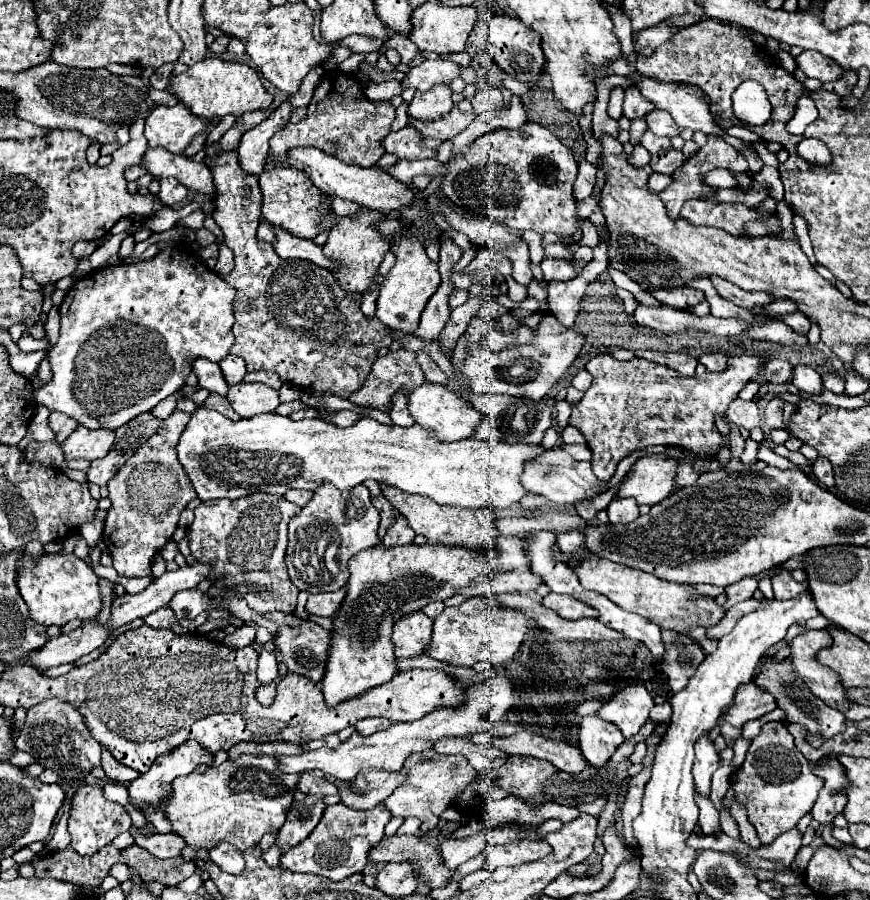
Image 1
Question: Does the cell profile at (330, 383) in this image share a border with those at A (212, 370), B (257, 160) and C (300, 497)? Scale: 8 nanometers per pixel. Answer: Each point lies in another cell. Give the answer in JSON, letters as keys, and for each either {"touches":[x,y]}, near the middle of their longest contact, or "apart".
{"A":"apart","B":{"touches":[244,168]},"C":"apart"}

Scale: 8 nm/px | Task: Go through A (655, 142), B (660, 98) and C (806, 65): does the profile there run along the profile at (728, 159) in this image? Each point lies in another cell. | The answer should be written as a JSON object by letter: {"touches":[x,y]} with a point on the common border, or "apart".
{"A":"apart","B":{"touches":[715,136]},"C":"apart"}

